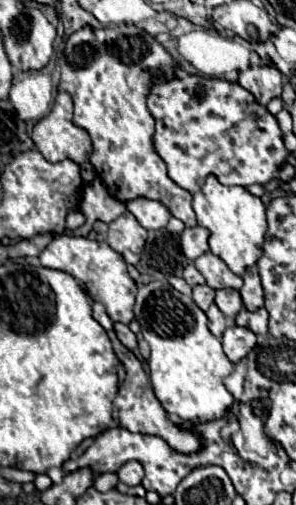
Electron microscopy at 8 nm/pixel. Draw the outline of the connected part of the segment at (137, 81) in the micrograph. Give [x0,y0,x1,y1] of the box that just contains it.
[59,25,197,227]

